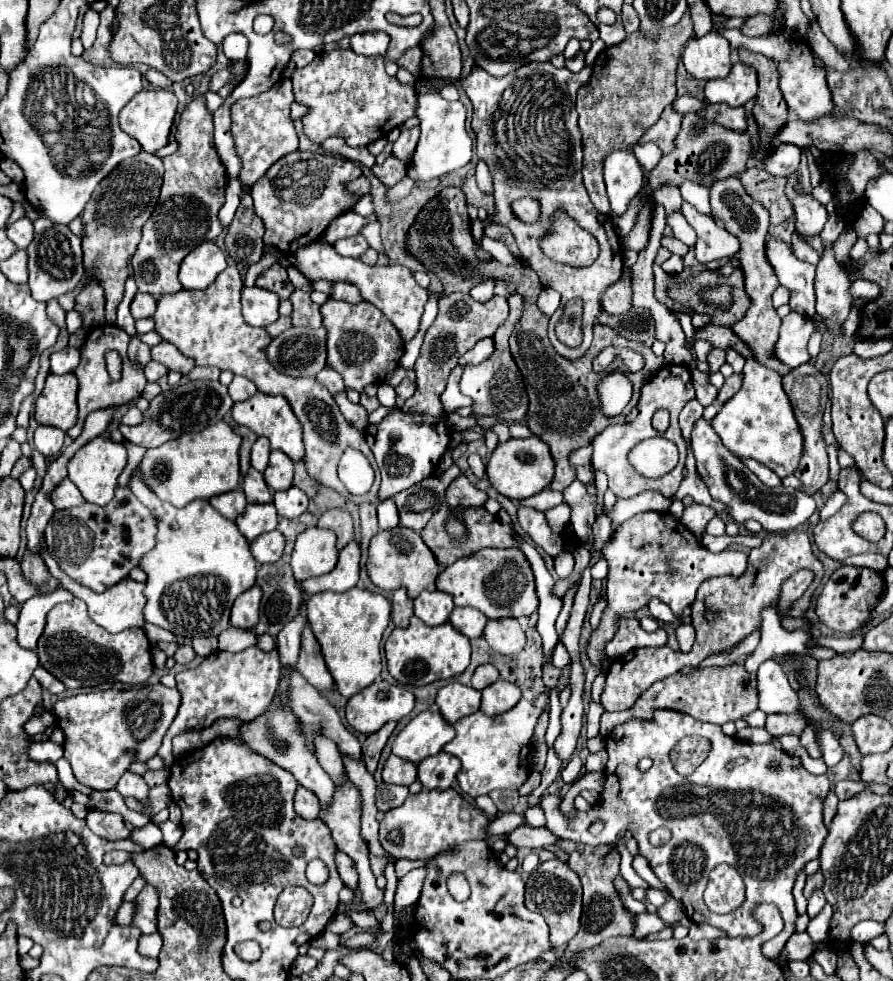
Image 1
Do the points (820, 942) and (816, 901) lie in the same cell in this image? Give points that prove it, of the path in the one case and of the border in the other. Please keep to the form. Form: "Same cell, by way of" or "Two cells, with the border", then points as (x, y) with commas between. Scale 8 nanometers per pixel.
Two cells, with the border (810, 919), (815, 918), (815, 916), (817, 916), (817, 914), (819, 914), (819, 912), (821, 912), (821, 910), (824, 908), (824, 903), (826, 903)

